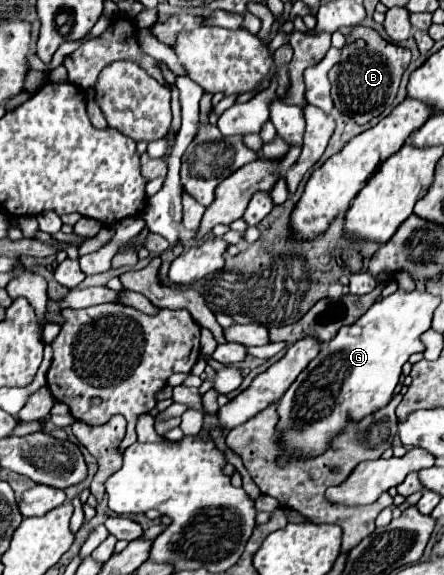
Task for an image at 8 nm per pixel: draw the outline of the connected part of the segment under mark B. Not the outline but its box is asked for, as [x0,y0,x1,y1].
[328,25,410,125]

